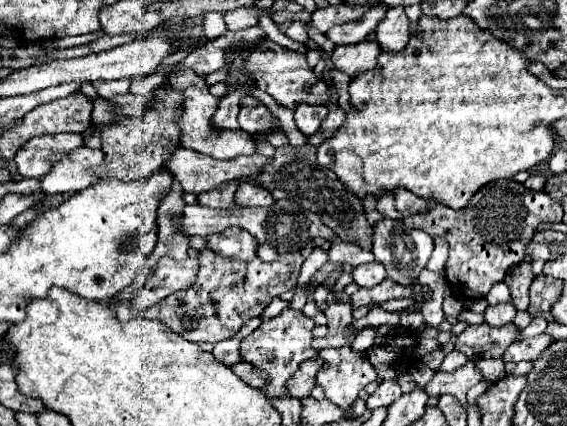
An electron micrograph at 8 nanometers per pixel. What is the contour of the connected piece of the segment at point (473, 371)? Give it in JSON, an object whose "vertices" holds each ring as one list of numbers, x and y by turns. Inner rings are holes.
{"vertices":[[472,359,472,361,466,361,462,367,454,369,452,373,436,373,432,377,432,381,424,389,426,389,426,393,430,397,444,395,444,393,454,395,454,397,458,397,462,401,463,408,467,410,466,393,468,393,468,389,472,385,476,385,482,379,484,379,484,375,478,369,478,361]]}

